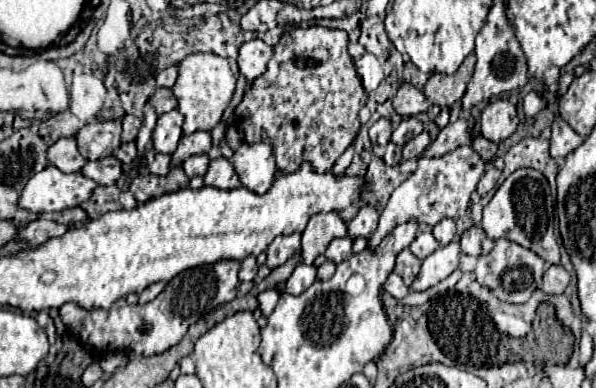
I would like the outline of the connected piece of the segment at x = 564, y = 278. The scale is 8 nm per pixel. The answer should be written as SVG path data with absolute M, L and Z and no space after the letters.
M550 265L548 271L544 273L544 285L542 291L550 293L550 295L558 295L564 293L564 289L570 283L570 275L562 265Z

